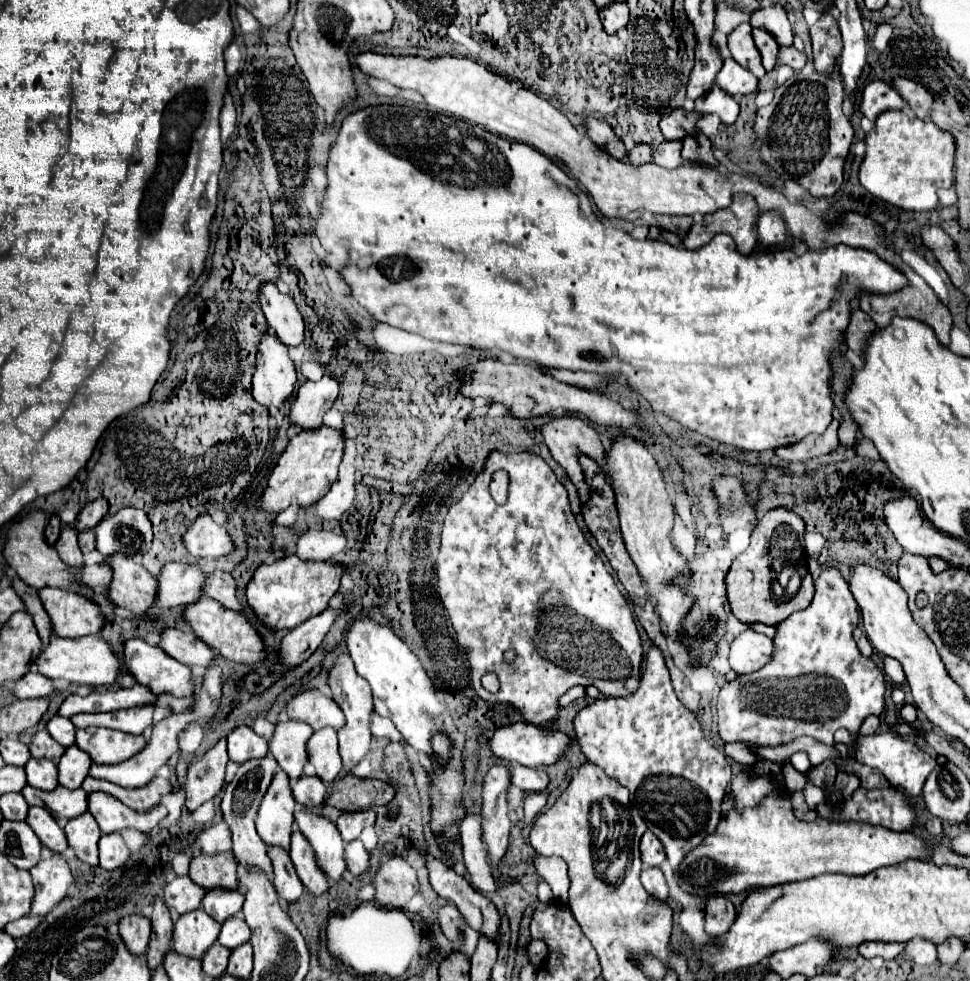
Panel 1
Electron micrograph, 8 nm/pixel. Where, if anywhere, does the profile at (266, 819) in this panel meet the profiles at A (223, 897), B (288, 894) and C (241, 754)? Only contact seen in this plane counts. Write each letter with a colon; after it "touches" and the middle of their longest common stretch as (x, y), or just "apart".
A: apart
B: touches (278, 845)
C: apart

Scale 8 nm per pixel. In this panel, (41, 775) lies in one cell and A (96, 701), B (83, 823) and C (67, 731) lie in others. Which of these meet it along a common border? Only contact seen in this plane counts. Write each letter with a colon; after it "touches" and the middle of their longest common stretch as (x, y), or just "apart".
A: apart
B: apart
C: apart

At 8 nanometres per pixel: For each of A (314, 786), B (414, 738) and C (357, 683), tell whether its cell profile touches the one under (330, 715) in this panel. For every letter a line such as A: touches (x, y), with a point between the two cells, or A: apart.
A: apart
B: apart
C: touches (342, 711)

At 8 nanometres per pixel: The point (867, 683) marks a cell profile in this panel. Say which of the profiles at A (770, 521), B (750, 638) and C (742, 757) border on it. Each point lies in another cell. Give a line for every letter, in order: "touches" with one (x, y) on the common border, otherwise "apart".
A: touches (801, 609)
B: touches (764, 664)
C: touches (742, 741)

